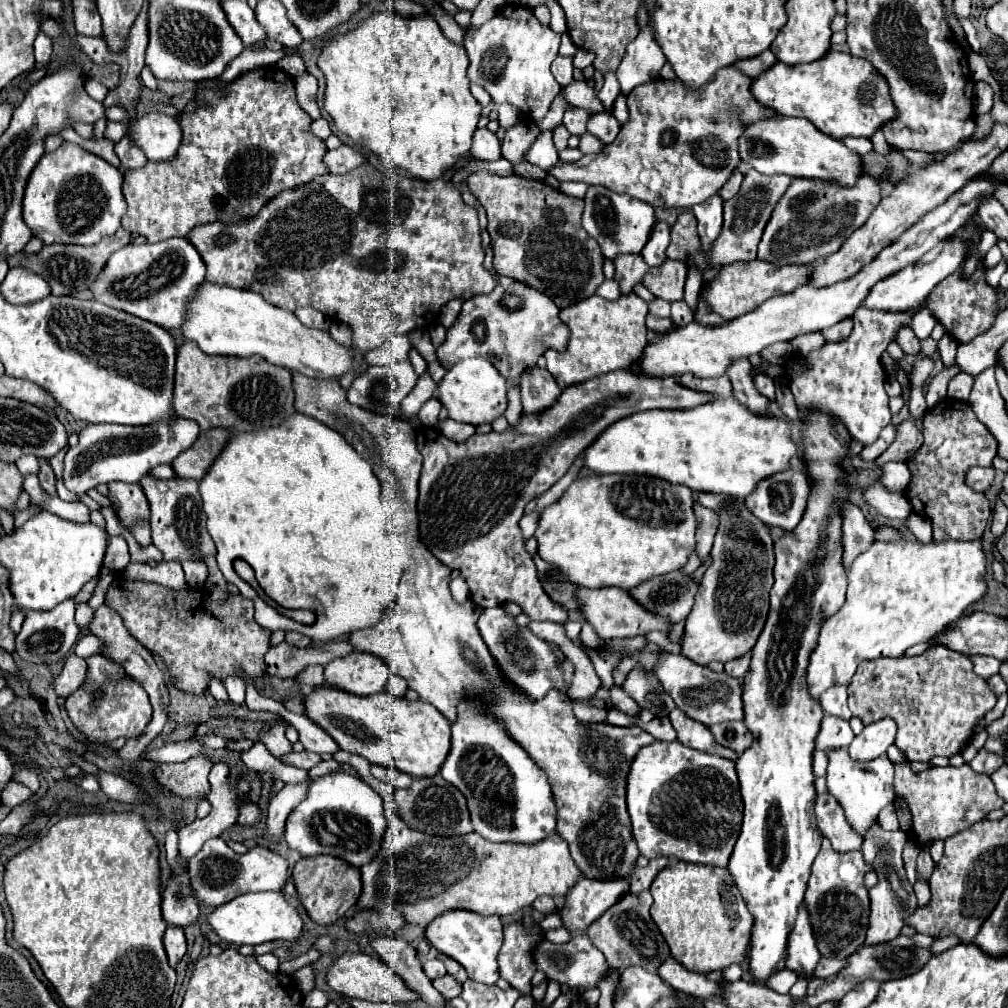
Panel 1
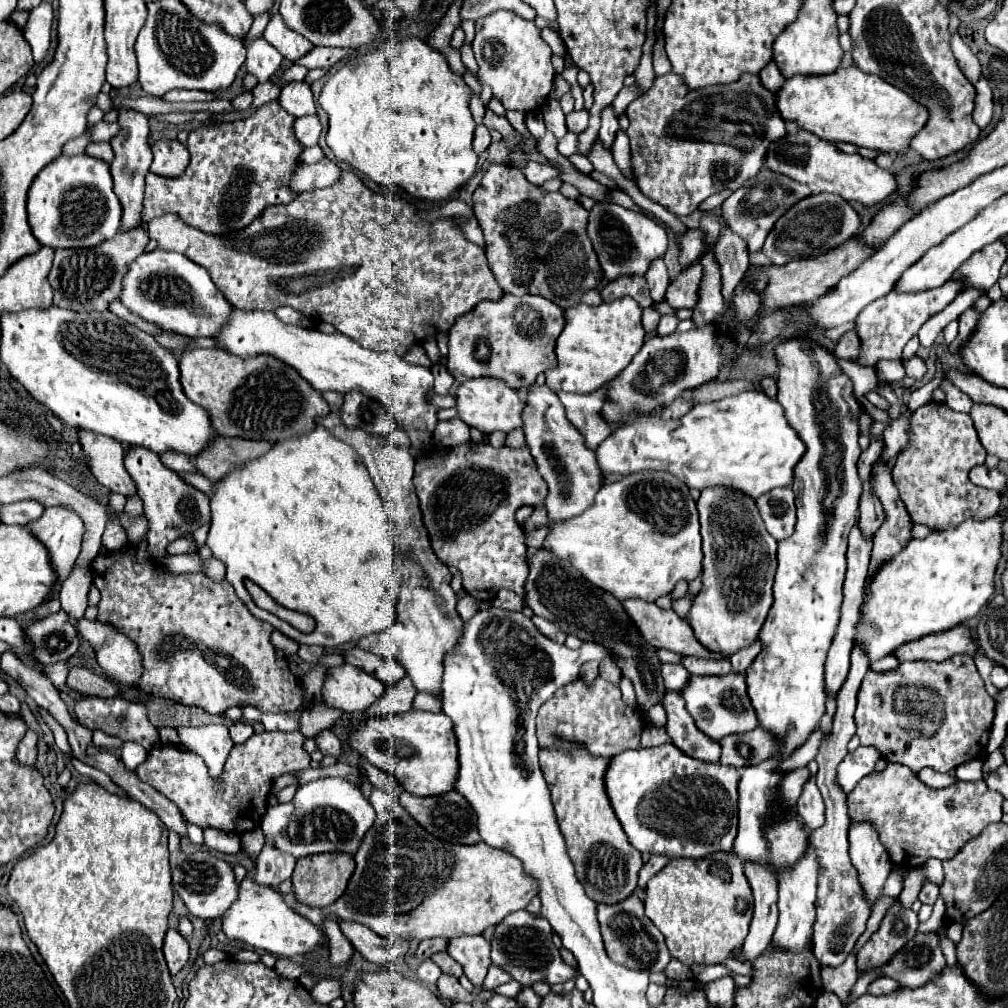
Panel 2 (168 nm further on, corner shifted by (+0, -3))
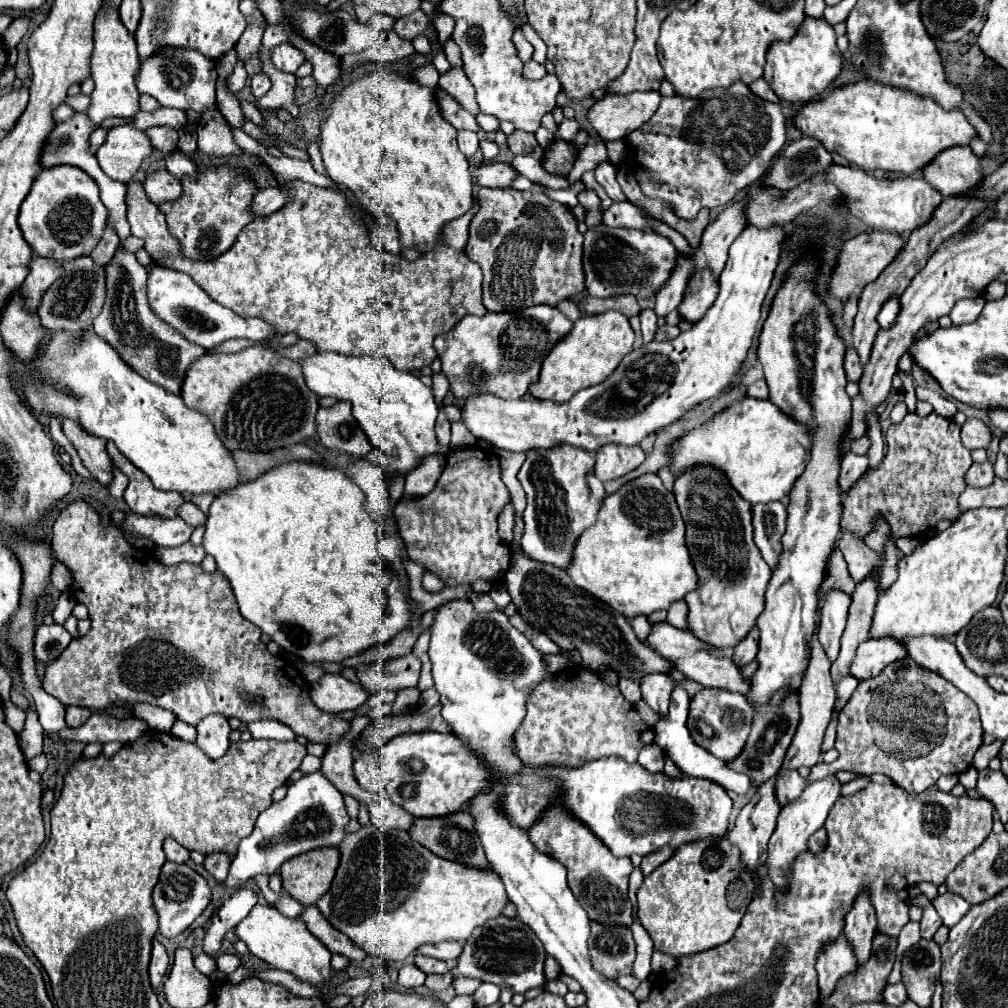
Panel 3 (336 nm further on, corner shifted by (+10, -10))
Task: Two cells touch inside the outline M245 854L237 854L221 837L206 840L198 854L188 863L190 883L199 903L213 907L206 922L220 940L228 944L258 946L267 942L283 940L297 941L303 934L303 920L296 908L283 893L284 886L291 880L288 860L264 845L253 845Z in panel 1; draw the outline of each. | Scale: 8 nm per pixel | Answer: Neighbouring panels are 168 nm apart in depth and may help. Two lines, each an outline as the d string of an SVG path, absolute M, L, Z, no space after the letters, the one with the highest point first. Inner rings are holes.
M221 837L206 840L198 854L188 863L190 883L199 903L221 906L241 894L250 892L281 892L291 880L288 860L264 845L253 845L245 854L237 854Z
M283 891L250 892L213 907L206 922L220 940L228 944L258 946L267 942L283 940L297 941L303 934L303 922Z

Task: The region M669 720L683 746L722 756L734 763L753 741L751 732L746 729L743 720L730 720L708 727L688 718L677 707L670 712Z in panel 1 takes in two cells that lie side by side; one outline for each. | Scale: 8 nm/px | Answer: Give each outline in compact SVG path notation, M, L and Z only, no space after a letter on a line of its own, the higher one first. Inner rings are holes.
M675 708L669 714L669 720L676 730L677 739L683 746L694 750L701 750L706 754L715 754L722 756L732 762L737 762L739 754L731 748L725 748L718 745L717 740L714 740L708 726L688 718L682 713L679 708Z
M730 720L709 726L710 732L718 745L731 748L741 754L753 741L751 732L746 729L743 720Z

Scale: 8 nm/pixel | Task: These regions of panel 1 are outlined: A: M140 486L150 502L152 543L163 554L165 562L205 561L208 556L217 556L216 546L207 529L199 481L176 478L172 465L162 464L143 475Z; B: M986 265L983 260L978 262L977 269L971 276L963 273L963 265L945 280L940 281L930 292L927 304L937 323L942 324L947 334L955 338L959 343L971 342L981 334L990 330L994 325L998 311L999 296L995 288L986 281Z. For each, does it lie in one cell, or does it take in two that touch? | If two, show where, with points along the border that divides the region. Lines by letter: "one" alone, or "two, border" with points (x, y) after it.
A: two, border (148, 474), (155, 478), (174, 477)
B: one

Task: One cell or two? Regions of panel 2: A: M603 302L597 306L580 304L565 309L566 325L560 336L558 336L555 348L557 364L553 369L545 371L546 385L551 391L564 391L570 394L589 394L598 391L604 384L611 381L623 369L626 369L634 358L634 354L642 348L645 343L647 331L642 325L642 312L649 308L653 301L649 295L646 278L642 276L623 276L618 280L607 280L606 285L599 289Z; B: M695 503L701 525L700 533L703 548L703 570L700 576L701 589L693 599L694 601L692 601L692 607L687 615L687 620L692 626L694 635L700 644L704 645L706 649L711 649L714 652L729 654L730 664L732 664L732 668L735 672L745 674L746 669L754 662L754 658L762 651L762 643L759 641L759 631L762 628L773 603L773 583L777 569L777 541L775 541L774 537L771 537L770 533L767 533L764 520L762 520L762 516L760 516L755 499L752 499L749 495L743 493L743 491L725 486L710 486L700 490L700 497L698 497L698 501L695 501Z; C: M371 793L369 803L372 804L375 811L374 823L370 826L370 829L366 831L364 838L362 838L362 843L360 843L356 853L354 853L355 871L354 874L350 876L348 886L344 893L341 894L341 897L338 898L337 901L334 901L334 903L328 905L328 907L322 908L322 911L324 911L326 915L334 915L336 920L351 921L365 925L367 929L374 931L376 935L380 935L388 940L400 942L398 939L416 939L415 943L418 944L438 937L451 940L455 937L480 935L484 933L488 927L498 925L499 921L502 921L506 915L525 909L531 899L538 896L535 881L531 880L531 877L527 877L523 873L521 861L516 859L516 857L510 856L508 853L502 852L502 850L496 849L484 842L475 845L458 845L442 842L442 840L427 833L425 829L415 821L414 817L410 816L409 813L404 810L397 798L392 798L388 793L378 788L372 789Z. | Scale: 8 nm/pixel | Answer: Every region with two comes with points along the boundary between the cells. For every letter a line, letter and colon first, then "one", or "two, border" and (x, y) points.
A: two, border (603, 302), (629, 296), (643, 309)
B: two, border (758, 638), (743, 647), (729, 656)
C: one

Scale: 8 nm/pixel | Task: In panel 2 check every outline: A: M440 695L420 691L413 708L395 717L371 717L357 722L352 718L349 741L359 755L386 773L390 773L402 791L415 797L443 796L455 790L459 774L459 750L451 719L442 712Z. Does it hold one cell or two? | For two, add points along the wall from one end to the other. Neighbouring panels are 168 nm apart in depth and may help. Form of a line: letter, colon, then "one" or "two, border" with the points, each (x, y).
A: two, border (412, 708), (432, 713), (441, 712)

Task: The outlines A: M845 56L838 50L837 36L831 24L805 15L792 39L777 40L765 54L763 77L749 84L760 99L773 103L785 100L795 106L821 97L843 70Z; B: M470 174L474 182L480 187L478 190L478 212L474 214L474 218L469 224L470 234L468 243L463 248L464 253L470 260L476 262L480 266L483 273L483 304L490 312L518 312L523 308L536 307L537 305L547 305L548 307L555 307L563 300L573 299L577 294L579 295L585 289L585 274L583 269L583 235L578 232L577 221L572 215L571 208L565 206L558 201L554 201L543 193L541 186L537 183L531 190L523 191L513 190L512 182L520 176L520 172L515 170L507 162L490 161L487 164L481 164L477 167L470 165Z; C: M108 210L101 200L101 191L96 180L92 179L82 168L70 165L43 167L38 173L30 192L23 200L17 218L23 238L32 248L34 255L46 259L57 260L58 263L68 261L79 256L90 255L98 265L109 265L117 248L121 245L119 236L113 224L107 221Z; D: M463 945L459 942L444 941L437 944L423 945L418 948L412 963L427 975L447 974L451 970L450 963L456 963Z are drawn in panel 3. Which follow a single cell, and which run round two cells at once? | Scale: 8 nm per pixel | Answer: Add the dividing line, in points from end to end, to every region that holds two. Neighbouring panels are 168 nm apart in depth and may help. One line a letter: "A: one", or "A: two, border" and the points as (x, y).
A: two, border (763, 76), (765, 82), (780, 100)
B: two, border (480, 187), (489, 186), (511, 189)
C: two, border (107, 221), (100, 239), (90, 254)
D: two, border (417, 953), (434, 957), (450, 962)

